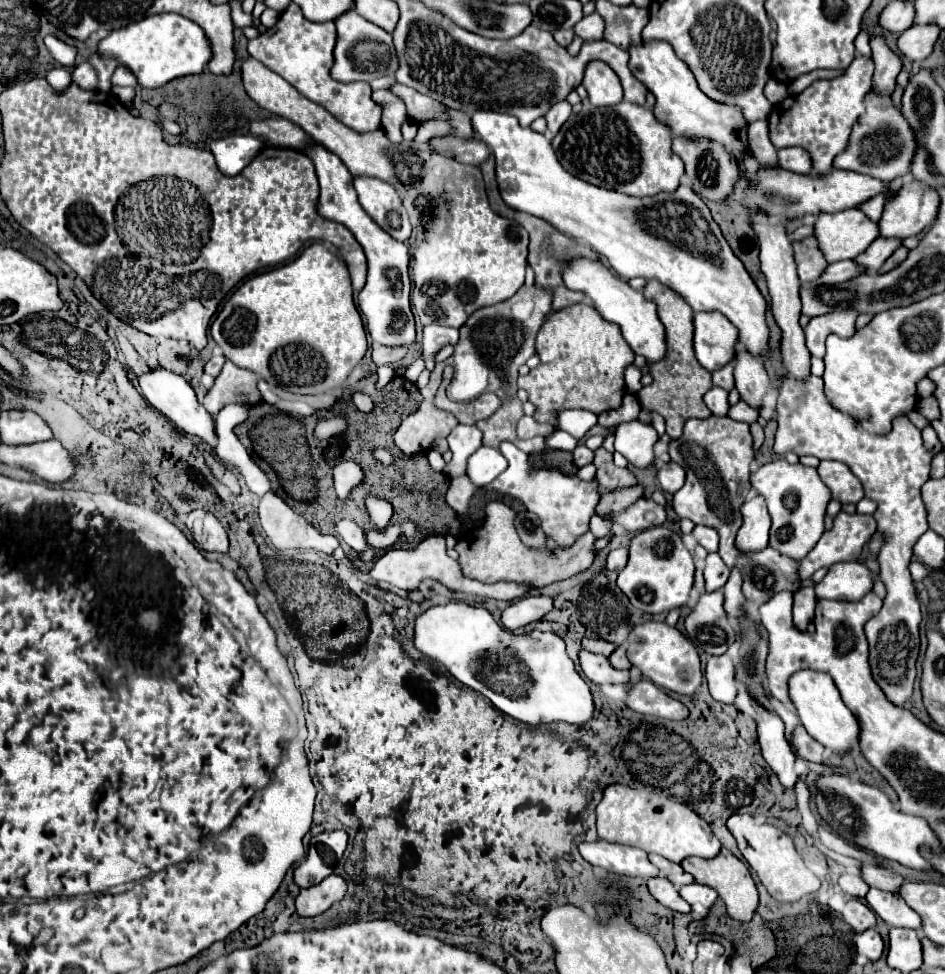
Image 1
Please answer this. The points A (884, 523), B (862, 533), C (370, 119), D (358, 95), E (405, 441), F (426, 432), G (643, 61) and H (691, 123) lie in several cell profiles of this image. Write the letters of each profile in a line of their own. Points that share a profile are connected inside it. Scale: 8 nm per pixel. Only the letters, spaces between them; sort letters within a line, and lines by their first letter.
A
B
C D
E F
G H

